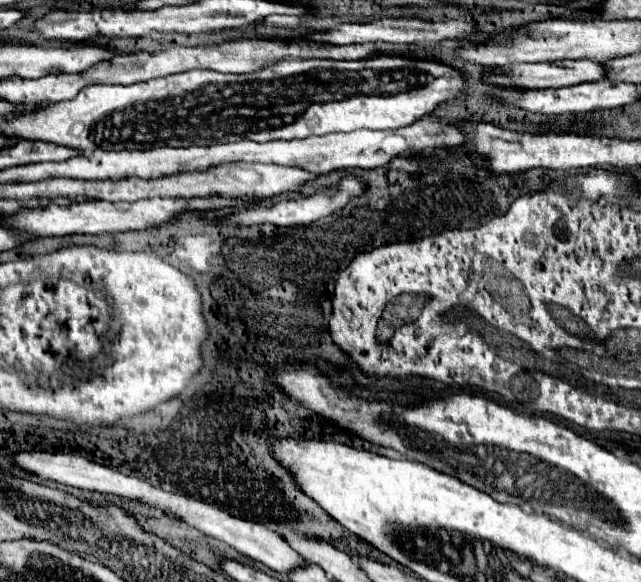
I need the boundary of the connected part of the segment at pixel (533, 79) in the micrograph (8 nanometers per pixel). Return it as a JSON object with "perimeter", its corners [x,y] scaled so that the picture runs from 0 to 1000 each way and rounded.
{"perimeter":[[[902,101],[902,105],[855,105],[855,108],[811,108],[811,112],[786,112],[777,129],[755,132],[761,143],[789,143],[817,153],[867,153],[867,149],[892,149],[905,143],[942,139],[945,119],[933,105]]]}

